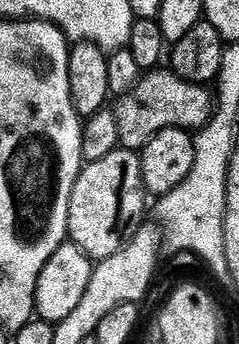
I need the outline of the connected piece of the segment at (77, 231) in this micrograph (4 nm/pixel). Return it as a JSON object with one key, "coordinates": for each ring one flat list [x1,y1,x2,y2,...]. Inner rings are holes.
{"coordinates":[[124,148,113,150,111,156,88,163,75,180,69,205,68,237,90,260,115,256,142,225,145,201,140,153]]}

